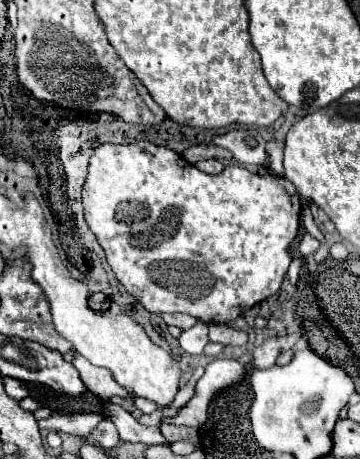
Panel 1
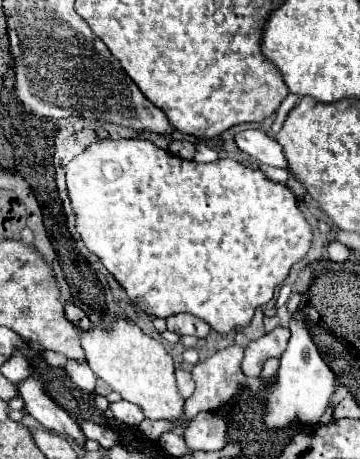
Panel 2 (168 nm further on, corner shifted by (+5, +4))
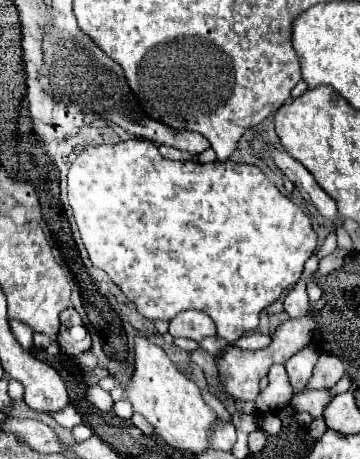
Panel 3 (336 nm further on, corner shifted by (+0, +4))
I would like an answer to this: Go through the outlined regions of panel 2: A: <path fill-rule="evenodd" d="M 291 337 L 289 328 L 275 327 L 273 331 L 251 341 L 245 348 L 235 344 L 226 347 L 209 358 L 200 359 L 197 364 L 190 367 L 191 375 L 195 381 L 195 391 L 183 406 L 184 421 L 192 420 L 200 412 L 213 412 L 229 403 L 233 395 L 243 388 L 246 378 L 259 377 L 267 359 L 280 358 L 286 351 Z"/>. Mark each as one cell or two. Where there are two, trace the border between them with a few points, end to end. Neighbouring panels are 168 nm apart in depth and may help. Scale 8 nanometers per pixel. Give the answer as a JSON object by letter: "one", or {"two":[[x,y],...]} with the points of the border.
{"A":{"two":[[245,348],[240,368],[247,377]]}}

